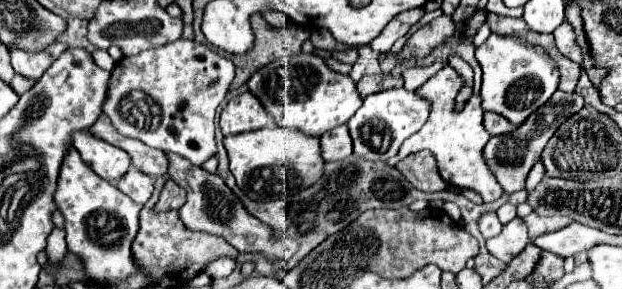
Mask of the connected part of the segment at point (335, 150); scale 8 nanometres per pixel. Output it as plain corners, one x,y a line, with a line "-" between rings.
347,125
335,127
321,135
321,153
325,161
343,161
351,155
351,137

